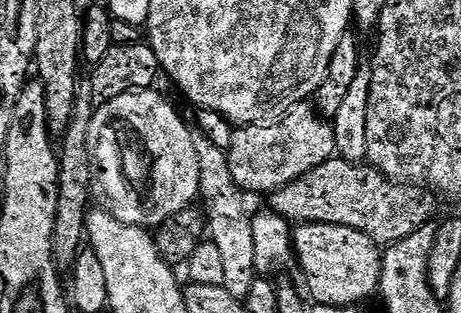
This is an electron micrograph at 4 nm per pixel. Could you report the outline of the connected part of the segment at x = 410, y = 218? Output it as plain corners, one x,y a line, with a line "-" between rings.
332,158
309,170
309,174
305,174
300,180
270,193
269,208
295,226
349,226
365,234
365,238
375,244
386,246
401,242
401,238
409,238
413,230
432,219
430,199
432,197
424,189
412,188
409,184
396,184
388,176
381,175
376,168

